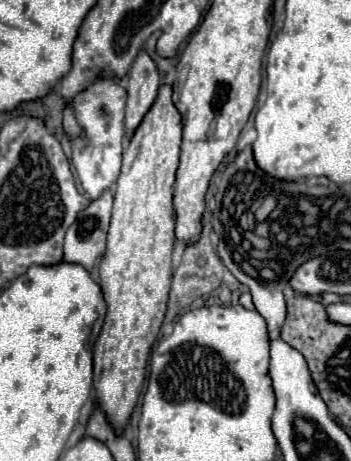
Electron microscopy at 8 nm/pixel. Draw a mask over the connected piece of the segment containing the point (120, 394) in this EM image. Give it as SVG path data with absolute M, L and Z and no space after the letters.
M161 84L155 104L143 116L139 128L133 132L133 138L129 140L129 146L123 152L123 168L121 168L115 194L113 194L115 202L113 202L111 226L107 232L107 250L99 262L99 286L103 290L103 298L107 304L107 316L105 316L101 334L95 342L93 384L97 390L99 408L107 412L107 420L119 434L127 426L129 416L137 404L137 398L145 380L147 358L159 334L159 328L163 324L167 298L171 290L171 270L173 270L171 256L173 256L173 244L175 244L173 184L175 184L175 174L179 168L181 138L183 138L181 112L175 108L171 94L173 94L173 86Z

